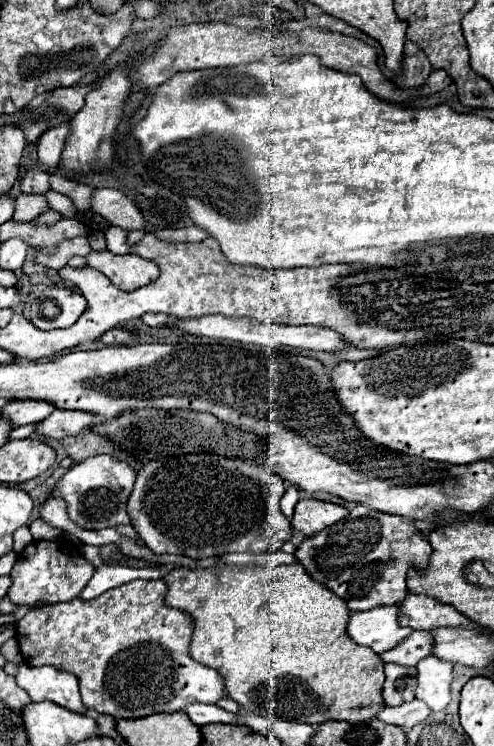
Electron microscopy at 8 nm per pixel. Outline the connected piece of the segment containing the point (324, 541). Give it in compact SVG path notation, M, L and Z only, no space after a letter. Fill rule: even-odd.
M357 505L343 521L307 537L295 551L305 571L347 601L351 611L369 611L377 605L397 605L409 595L407 571L425 571L431 557L429 541L399 515L385 515Z

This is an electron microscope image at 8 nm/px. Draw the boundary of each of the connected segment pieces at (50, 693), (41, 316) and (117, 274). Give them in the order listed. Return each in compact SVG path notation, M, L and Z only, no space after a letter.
M19 665L17 673L17 685L25 689L31 697L31 701L53 701L61 707L67 707L71 711L85 713L87 709L81 703L77 677L71 673L65 673L61 669L53 667L31 667L31 665Z
M47 287L33 299L29 317L39 329L61 329L71 327L85 309L87 301L81 293L63 287Z
M91 251L85 259L89 267L101 271L115 287L123 291L135 291L159 277L159 269L153 261L147 261L133 253L113 255L109 251Z

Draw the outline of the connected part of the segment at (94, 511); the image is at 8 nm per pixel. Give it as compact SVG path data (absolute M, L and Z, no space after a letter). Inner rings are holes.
M95 455L71 467L53 489L53 495L61 495L69 505L69 517L83 529L105 529L119 523L129 523L125 513L127 497L135 483L135 471L113 455Z

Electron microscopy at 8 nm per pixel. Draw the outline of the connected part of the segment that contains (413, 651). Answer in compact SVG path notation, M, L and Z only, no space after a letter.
M415 631L397 647L387 653L381 653L385 663L401 663L401 665L417 665L421 659L433 655L433 635L427 631Z

